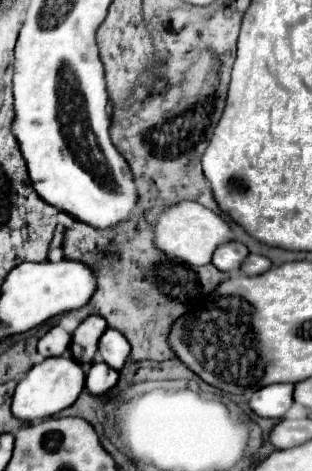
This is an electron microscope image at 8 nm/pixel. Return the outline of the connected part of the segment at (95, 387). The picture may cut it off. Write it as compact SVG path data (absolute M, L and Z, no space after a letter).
M96 360L86 376L86 388L92 396L104 396L106 392L110 392L118 382L118 372L110 370L110 366L106 366L104 362Z

